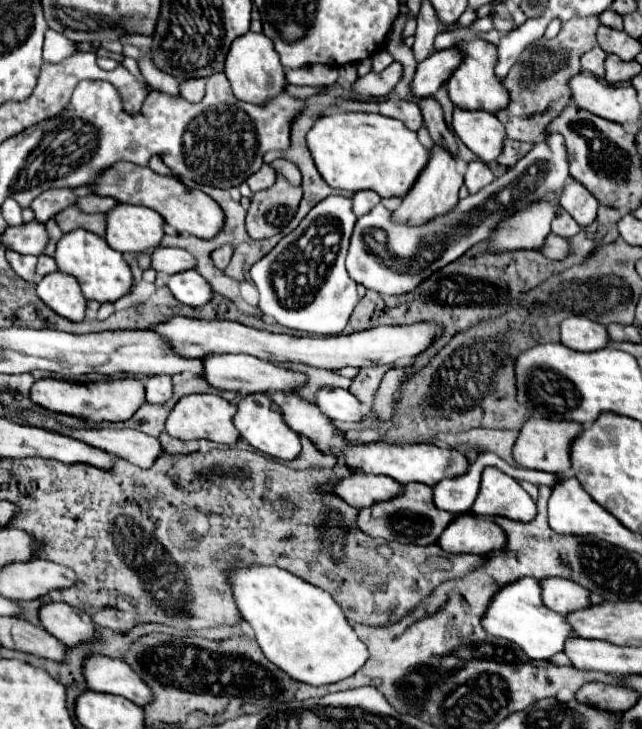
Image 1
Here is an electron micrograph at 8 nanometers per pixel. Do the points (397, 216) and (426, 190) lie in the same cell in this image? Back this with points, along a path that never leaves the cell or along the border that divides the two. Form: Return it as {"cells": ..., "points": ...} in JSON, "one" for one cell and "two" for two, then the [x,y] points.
{"cells":"one","points":[[412,206]]}

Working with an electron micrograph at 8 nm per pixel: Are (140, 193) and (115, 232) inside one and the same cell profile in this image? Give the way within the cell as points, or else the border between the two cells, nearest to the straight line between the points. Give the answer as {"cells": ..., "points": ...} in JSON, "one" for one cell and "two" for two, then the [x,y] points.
{"cells":"two","points":[[117,202],[127,203],[130,205],[139,205],[153,209],[156,213],[159,213],[162,216],[162,219],[164,219],[165,223]]}

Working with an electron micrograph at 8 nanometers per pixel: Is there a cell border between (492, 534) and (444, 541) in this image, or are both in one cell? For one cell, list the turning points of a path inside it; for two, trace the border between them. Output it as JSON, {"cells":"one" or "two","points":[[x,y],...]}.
{"cells":"one","points":[[468,537]]}

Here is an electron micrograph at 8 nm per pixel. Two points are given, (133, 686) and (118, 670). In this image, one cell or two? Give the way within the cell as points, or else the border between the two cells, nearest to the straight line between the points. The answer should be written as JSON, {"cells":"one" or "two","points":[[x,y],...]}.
{"cells":"one","points":[[127,678]]}

